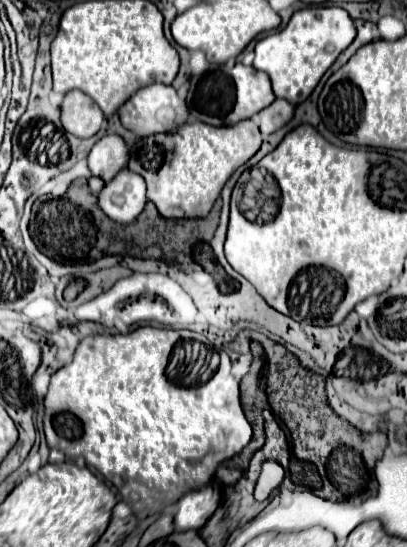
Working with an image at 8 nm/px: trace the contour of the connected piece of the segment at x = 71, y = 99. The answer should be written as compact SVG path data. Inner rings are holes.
M71 90L71 94L65 94L61 102L61 126L65 132L77 136L77 138L91 138L101 130L105 122L103 112L87 94L81 90Z

